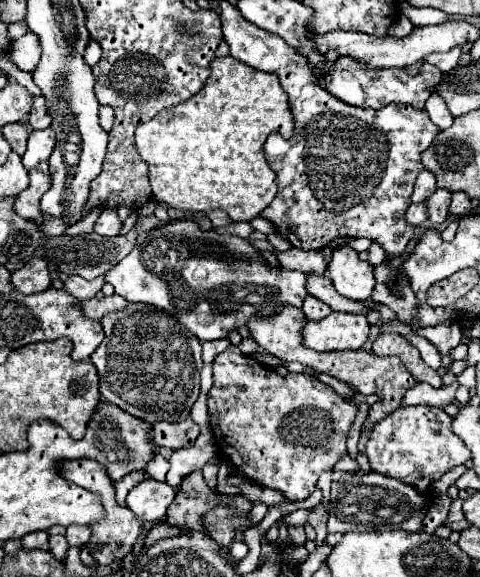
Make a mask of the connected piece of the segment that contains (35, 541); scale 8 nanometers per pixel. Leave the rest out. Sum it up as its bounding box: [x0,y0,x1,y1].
[22,531,48,551]

